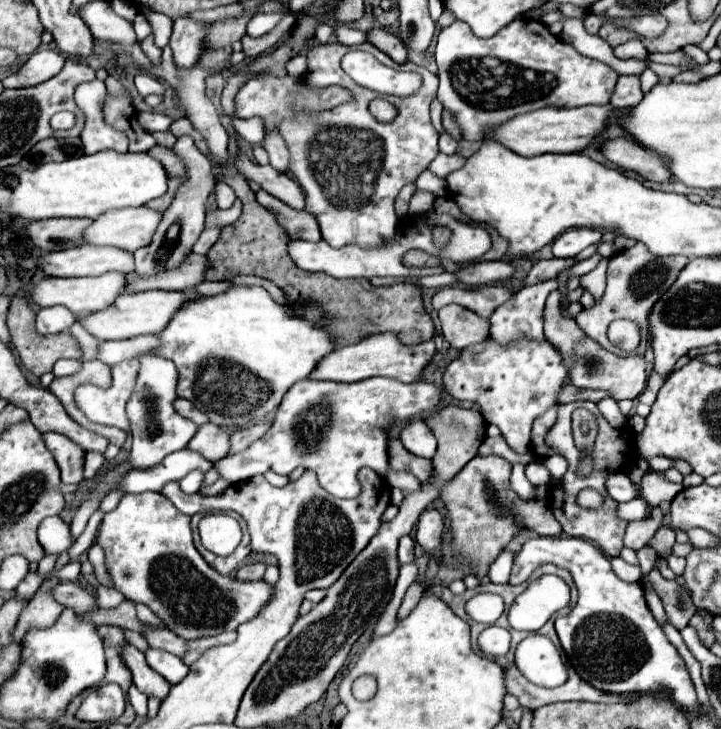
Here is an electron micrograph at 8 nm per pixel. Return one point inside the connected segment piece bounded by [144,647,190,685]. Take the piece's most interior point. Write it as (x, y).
(169, 666)

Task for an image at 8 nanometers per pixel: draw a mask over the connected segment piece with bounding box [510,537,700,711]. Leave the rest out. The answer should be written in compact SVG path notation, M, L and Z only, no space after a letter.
M536 537L536 539L528 539L522 545L520 553L516 555L512 575L510 575L510 585L524 583L536 571L536 567L540 567L544 563L552 563L556 567L564 567L566 571L570 571L574 585L578 589L576 605L572 607L572 611L566 617L558 617L556 625L558 625L558 639L560 639L564 653L568 655L576 673L586 683L590 683L592 687L596 687L604 693L618 693L618 695L620 693L662 693L662 695L668 695L672 701L676 701L686 711L700 707L692 679L684 665L684 659L680 657L678 649L664 637L658 621L650 613L646 599L644 599L644 589L640 583L620 581L610 567L610 559L586 539Z

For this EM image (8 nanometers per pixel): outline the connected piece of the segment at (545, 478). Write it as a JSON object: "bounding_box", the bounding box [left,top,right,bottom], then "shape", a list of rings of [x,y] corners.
{"bounding_box":[526,463,550,485],"shape":[[[538,463],[526,465],[526,477],[528,477],[528,481],[532,485],[546,485],[546,483],[550,483],[548,471],[542,465],[538,465]]]}

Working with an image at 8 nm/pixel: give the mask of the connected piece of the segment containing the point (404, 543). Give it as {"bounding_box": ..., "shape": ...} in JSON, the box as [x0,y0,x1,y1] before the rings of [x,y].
{"bounding_box":[398,535,414,563],"shape":[[[408,535],[400,539],[398,559],[400,559],[400,563],[410,563],[410,561],[414,559],[414,541],[412,541]]]}

